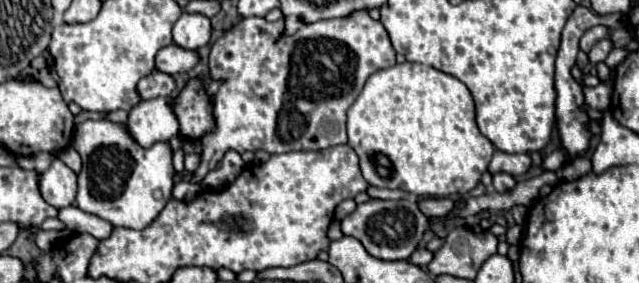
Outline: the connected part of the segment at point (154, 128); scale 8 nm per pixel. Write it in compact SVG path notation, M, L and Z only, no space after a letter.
M165 97L137 103L137 107L129 111L125 127L141 147L169 141L179 133L179 123Z

